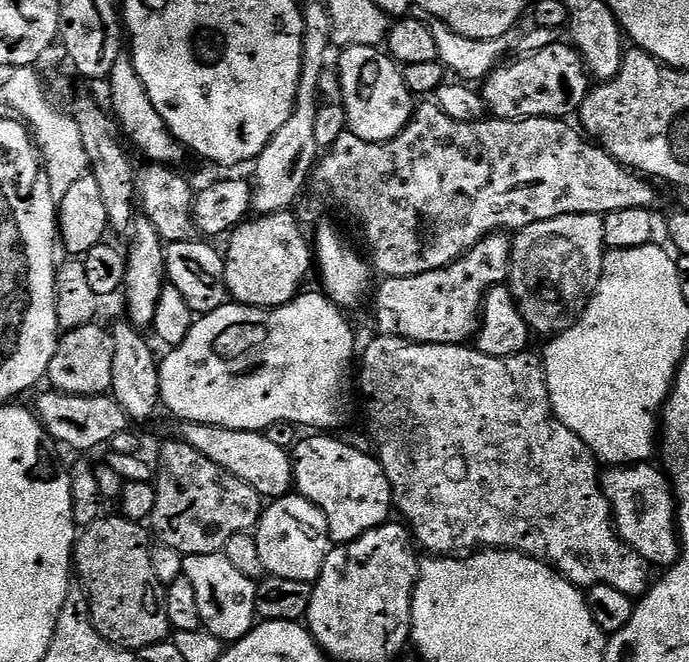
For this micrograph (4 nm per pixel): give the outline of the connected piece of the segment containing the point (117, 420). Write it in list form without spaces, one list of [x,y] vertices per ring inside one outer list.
[[[47,390],[34,403],[36,417],[57,445],[65,444],[76,452],[88,452],[91,448],[111,445],[114,434],[129,431],[130,419],[122,406],[111,395],[67,396],[64,392]]]

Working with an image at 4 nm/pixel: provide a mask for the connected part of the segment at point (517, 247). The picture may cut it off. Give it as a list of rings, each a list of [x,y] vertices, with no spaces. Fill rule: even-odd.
[[[566,214],[519,229],[511,237],[510,291],[520,306],[529,329],[543,338],[568,328],[596,293],[602,274],[604,221],[594,214]],[[549,280],[556,287],[556,300],[540,300],[539,288]]]

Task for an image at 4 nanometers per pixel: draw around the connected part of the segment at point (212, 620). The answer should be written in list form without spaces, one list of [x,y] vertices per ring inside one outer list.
[[[223,552],[185,556],[183,576],[190,578],[194,594],[198,594],[198,610],[203,631],[225,642],[241,640],[257,623],[256,585],[253,577],[242,574]]]

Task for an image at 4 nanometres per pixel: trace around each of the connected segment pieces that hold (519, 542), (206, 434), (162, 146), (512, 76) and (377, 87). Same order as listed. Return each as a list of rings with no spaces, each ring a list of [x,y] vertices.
[[[383,334],[375,337],[377,340],[372,340],[368,344],[368,349],[363,349],[362,359],[360,364],[360,392],[364,395],[364,416],[368,419],[368,432],[372,435],[372,444],[374,449],[374,455],[379,460],[380,465],[384,467],[384,473],[386,478],[390,482],[392,487],[392,498],[395,507],[398,512],[401,512],[405,516],[403,519],[406,521],[407,527],[410,529],[415,543],[419,545],[421,549],[425,548],[425,553],[432,556],[451,556],[453,554],[468,554],[473,550],[511,550],[514,552],[521,552],[527,556],[533,556],[536,560],[542,561],[543,564],[550,565],[551,568],[556,569],[561,576],[575,584],[584,590],[591,590],[598,584],[605,584],[606,586],[614,586],[614,590],[622,590],[622,594],[631,596],[633,598],[639,598],[648,591],[650,587],[650,579],[648,580],[648,572],[650,572],[650,566],[641,556],[633,550],[632,547],[623,540],[619,532],[616,530],[616,525],[612,519],[612,506],[609,504],[608,499],[604,496],[604,486],[602,483],[601,469],[596,469],[598,465],[597,457],[592,455],[592,452],[586,446],[586,442],[582,442],[582,438],[578,438],[578,434],[574,434],[572,431],[552,413],[552,403],[550,402],[550,394],[548,393],[548,383],[544,377],[544,366],[539,355],[531,356],[531,351],[525,350],[519,352],[517,356],[487,356],[481,352],[477,352],[475,347],[465,346],[463,344],[416,344],[413,340],[403,340],[397,336],[385,336]]]
[[[180,422],[175,426],[177,427],[176,432],[174,432],[175,439],[183,440],[185,444],[189,444],[194,450],[198,450],[198,454],[210,458],[210,462],[222,466],[222,470],[234,474],[234,478],[242,478],[242,482],[249,484],[261,498],[279,498],[287,496],[293,491],[292,459],[289,453],[282,446],[274,446],[274,442],[270,442],[270,438],[266,438],[263,432],[230,430],[217,424],[190,424]]]
[[[120,55],[118,62],[114,62],[114,70],[106,78],[106,84],[112,87],[113,109],[111,108],[111,111],[114,113],[114,120],[119,131],[126,137],[127,143],[129,145],[137,144],[148,155],[149,161],[169,166],[179,165],[179,160],[186,156],[186,149],[179,140],[174,139],[162,114],[158,114],[158,110],[154,110],[154,102],[150,102],[150,94],[146,94],[146,86],[142,86],[142,78],[138,78],[138,70],[134,70],[131,55]]]
[[[561,42],[546,46],[542,50],[521,55],[519,58],[521,60],[516,60],[513,64],[501,63],[491,76],[485,76],[482,81],[483,107],[495,119],[529,120],[543,116],[560,118],[565,115],[564,104],[575,105],[588,96],[588,68],[571,43]]]
[[[350,46],[339,55],[338,75],[348,119],[347,131],[371,144],[385,144],[402,134],[412,120],[414,97],[406,86],[401,65],[379,47]]]

